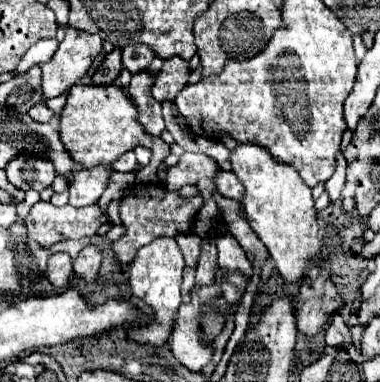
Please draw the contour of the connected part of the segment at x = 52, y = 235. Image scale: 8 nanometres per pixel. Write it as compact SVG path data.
M38 201L32 205L28 217L24 219L28 227L28 237L42 247L50 247L62 239L80 239L96 235L96 231L108 223L108 217L98 203L90 207L54 207L52 203Z

